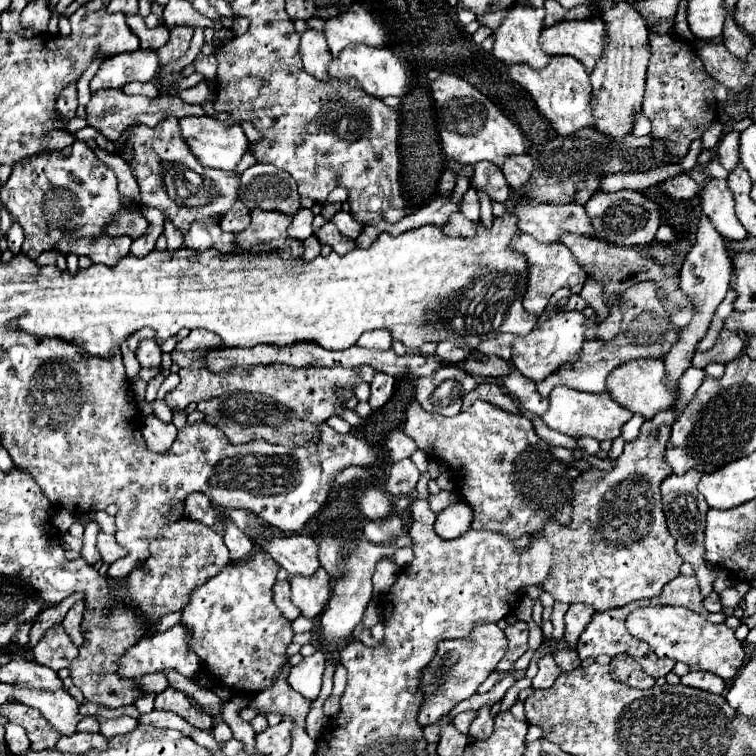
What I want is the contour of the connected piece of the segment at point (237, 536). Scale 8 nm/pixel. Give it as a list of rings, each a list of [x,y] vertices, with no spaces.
[[[226,524],[224,528],[224,542],[230,550],[230,560],[234,562],[240,562],[242,558],[246,558],[252,550],[254,550],[254,544],[250,542],[250,538],[246,538],[236,524]]]

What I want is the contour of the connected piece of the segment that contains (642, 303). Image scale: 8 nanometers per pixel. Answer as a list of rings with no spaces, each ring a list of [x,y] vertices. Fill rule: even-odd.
[[[636,284],[628,288],[620,296],[620,310],[622,310],[622,326],[614,336],[614,340],[608,344],[602,344],[598,340],[590,340],[582,344],[582,350],[574,362],[570,364],[566,362],[562,368],[558,368],[558,372],[550,374],[546,380],[536,384],[542,396],[550,396],[552,388],[558,384],[564,384],[574,390],[584,390],[584,392],[606,392],[606,378],[618,364],[624,364],[636,358],[664,358],[666,352],[672,348],[672,344],[678,342],[680,334],[674,332],[674,328],[672,330],[660,328],[662,316],[658,316],[658,296],[654,290],[654,284]]]

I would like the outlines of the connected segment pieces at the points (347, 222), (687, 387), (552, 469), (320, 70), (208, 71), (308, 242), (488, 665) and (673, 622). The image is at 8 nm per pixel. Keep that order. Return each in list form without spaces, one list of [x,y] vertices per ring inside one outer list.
[[[340,210],[336,216],[334,216],[334,220],[332,220],[336,226],[338,226],[338,230],[344,234],[344,236],[348,236],[348,238],[352,238],[352,240],[356,240],[358,238],[358,234],[362,232],[362,224],[358,224],[352,216],[350,216],[350,212],[344,212],[344,210]]]
[[[690,368],[684,376],[682,376],[682,382],[680,382],[680,390],[682,390],[682,402],[678,406],[678,412],[684,410],[684,406],[688,404],[688,400],[694,396],[694,392],[698,390],[698,386],[702,384],[702,380],[706,378],[706,372],[700,370],[700,368]]]
[[[412,402],[408,406],[402,432],[414,438],[418,448],[430,458],[440,458],[450,466],[450,470],[462,470],[458,486],[474,510],[474,530],[490,530],[516,540],[522,534],[534,534],[542,530],[550,516],[562,520],[562,524],[570,522],[570,480],[564,476],[568,468],[548,452],[548,444],[536,436],[534,426],[526,416],[504,412],[490,402],[474,402],[468,410],[448,418],[442,414],[424,412],[418,402]]]
[[[308,28],[302,34],[298,54],[300,54],[300,58],[304,62],[304,70],[308,74],[312,74],[320,80],[328,76],[328,64],[332,60],[332,54],[330,54],[330,48],[328,48],[322,32]]]
[[[204,56],[200,62],[200,72],[204,74],[204,78],[214,78],[218,70],[218,62],[216,56]]]
[[[316,236],[306,238],[306,240],[304,240],[304,254],[302,254],[302,258],[304,258],[304,260],[312,260],[312,258],[316,258],[316,256],[320,254],[320,248],[322,248],[322,244],[318,242]]]
[[[476,622],[472,632],[464,638],[444,640],[438,646],[434,660],[428,664],[428,668],[422,672],[420,678],[420,690],[424,692],[424,706],[418,714],[418,722],[424,726],[434,724],[442,716],[446,716],[458,702],[470,698],[476,692],[476,688],[496,668],[498,660],[502,660],[506,648],[508,648],[508,640],[504,632],[490,622]]]
[[[646,606],[634,610],[626,620],[628,632],[638,640],[648,642],[658,658],[674,658],[684,662],[692,670],[706,670],[722,680],[736,678],[744,664],[746,652],[742,642],[734,636],[734,630],[726,624],[710,624],[700,614],[682,606]]]

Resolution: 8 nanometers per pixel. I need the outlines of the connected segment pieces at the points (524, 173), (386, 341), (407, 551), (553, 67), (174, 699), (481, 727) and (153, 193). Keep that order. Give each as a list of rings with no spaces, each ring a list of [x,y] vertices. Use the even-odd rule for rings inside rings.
[[[516,154],[516,156],[506,156],[506,164],[502,166],[502,174],[506,176],[508,184],[514,188],[514,190],[520,190],[530,174],[534,170],[534,162],[528,154]]]
[[[386,330],[364,332],[362,338],[358,340],[358,346],[362,346],[362,348],[374,348],[374,350],[390,350],[392,336]]]
[[[400,548],[400,550],[394,552],[394,562],[396,562],[400,568],[408,566],[408,562],[412,562],[412,560],[414,560],[412,548]]]
[[[550,56],[548,66],[544,66],[542,70],[534,70],[528,64],[510,64],[508,74],[516,84],[520,84],[524,90],[530,92],[538,110],[550,120],[552,128],[560,136],[568,136],[574,134],[576,130],[592,126],[594,118],[590,108],[590,96],[592,96],[590,76],[582,68],[582,64],[574,60],[574,56]],[[560,74],[564,76],[560,78]]]
[[[168,688],[164,690],[162,694],[156,696],[156,702],[154,702],[154,710],[168,710],[168,712],[174,712],[178,716],[182,716],[184,720],[188,720],[192,726],[196,728],[206,728],[206,722],[212,722],[212,718],[204,712],[198,712],[196,708],[190,706],[190,700],[186,698],[186,694],[174,690],[174,688]]]
[[[484,706],[484,708],[478,710],[478,718],[472,722],[468,734],[470,734],[474,740],[486,740],[486,738],[492,734],[492,724],[494,724],[494,720],[492,720],[492,716],[490,716],[490,708]]]
[[[166,116],[154,128],[146,128],[142,124],[134,126],[126,136],[124,144],[130,144],[132,158],[122,154],[124,146],[118,148],[118,154],[132,168],[132,174],[140,188],[142,206],[158,208],[166,218],[172,220],[174,228],[180,232],[188,232],[192,222],[220,224],[220,218],[238,200],[240,174],[226,170],[212,170],[198,164],[198,160],[186,148],[186,142],[180,138],[178,118],[174,116]]]

